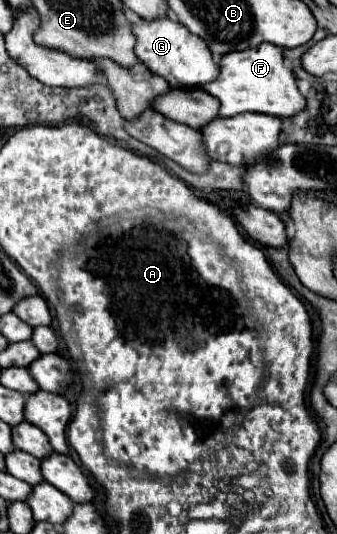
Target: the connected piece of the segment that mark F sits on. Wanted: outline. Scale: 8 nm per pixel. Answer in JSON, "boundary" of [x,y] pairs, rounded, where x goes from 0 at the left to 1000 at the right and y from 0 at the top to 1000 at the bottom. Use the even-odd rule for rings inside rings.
{"boundary":[[[774,82],[774,86],[739,90],[739,94],[680,97],[680,101],[662,101],[644,112],[644,120],[650,120],[644,150],[608,157],[602,169],[620,172],[626,180],[638,180],[656,191],[650,217],[685,221],[685,217],[727,213],[727,210],[769,210],[769,213],[798,213],[798,217],[822,217],[822,221],[858,221],[858,217],[875,217],[881,210],[893,210],[905,202],[905,184],[893,180],[893,172],[875,161],[869,135],[840,124],[840,94],[828,86]]]}

